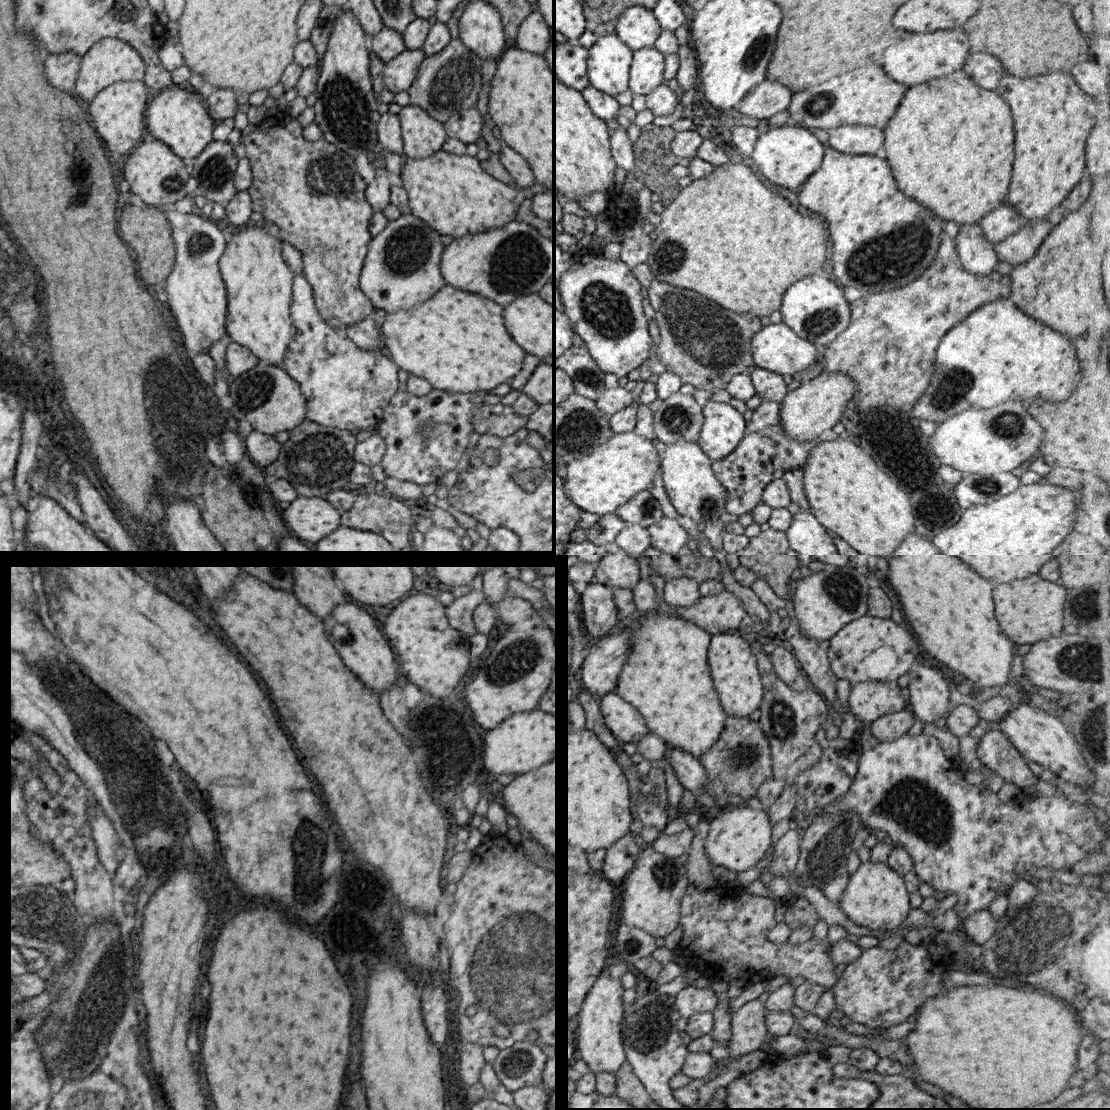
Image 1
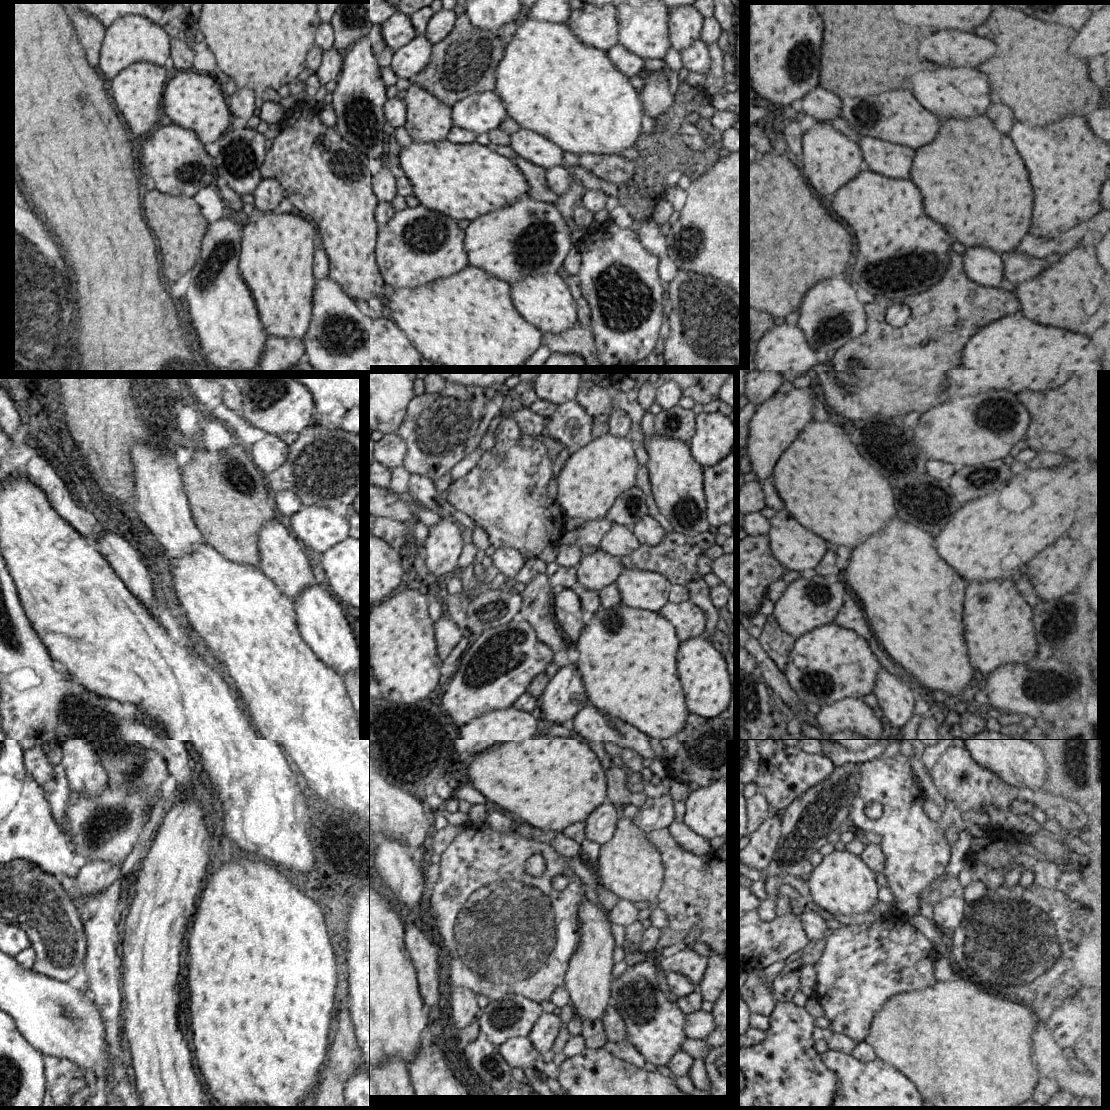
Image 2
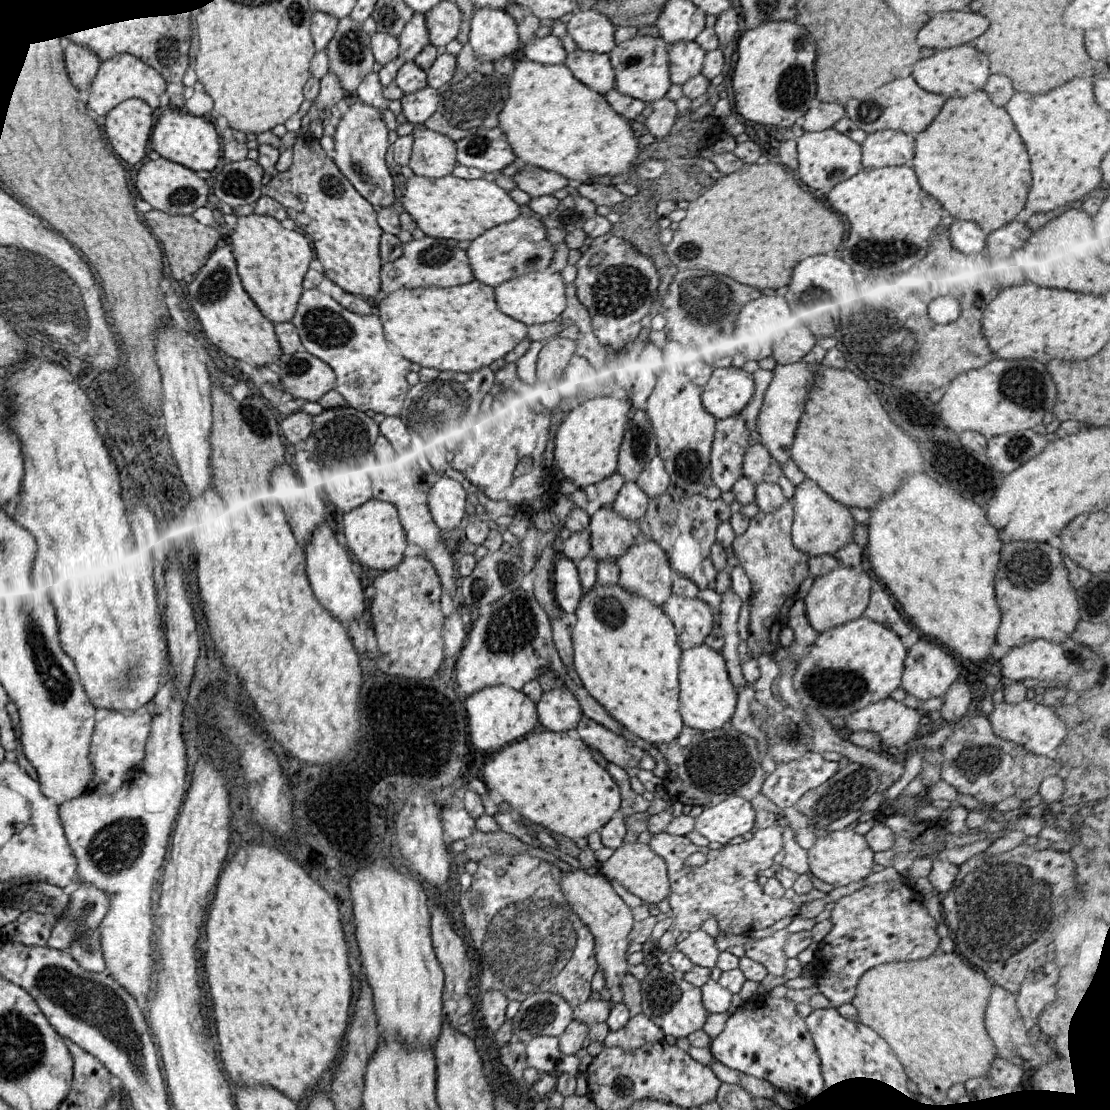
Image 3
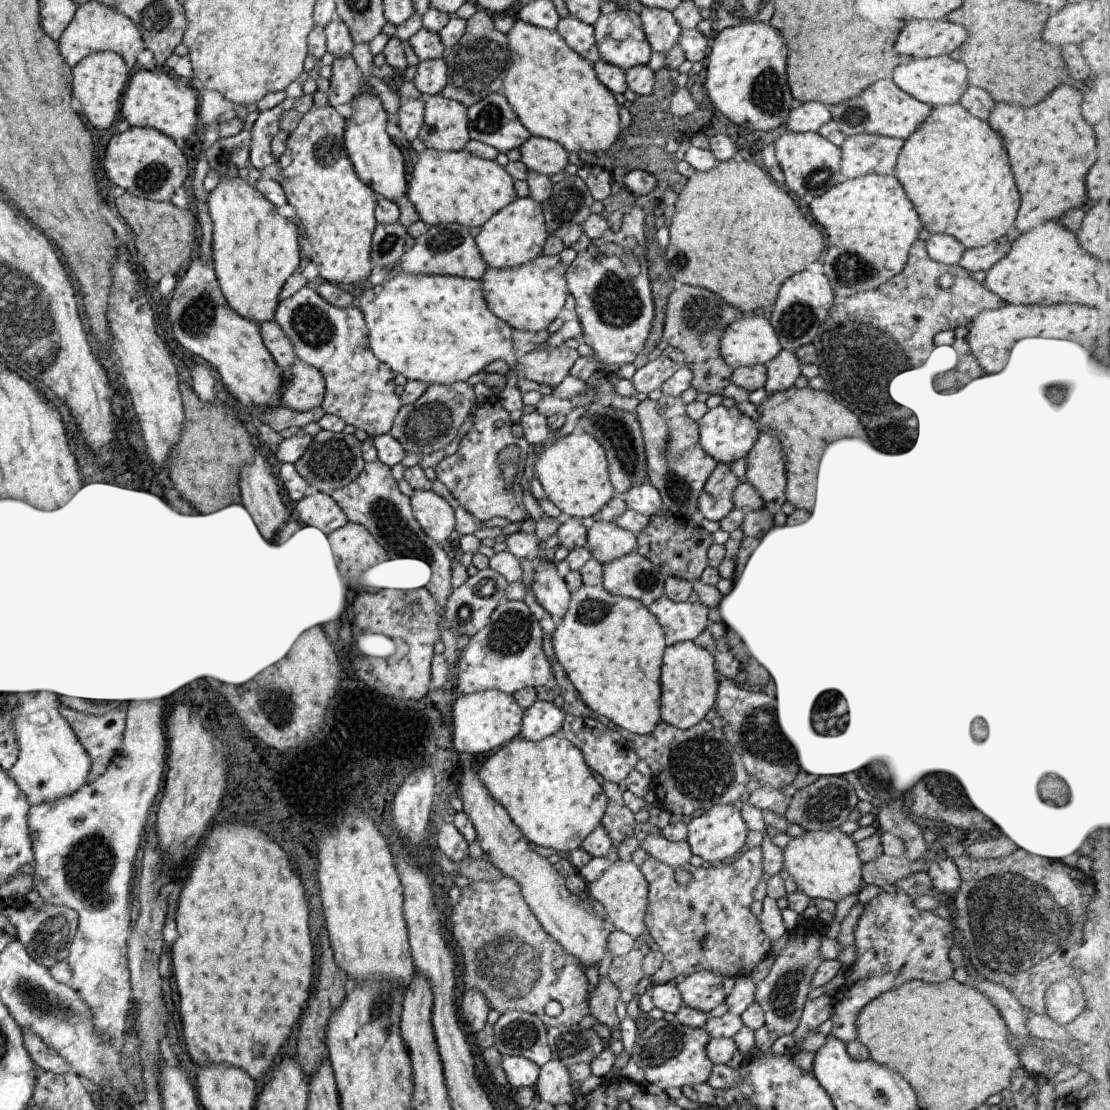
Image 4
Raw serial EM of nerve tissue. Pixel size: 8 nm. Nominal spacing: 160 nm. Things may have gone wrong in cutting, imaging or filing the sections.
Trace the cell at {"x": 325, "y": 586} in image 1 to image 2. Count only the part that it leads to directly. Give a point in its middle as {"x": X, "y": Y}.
{"x": 282, "y": 560}

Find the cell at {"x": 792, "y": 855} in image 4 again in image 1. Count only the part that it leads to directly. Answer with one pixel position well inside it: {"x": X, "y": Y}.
{"x": 875, "y": 895}

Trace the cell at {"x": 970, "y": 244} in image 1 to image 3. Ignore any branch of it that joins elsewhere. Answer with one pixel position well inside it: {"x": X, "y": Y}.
{"x": 968, "y": 238}

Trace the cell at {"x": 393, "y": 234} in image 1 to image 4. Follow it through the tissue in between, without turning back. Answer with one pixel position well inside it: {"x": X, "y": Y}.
{"x": 445, "y": 250}

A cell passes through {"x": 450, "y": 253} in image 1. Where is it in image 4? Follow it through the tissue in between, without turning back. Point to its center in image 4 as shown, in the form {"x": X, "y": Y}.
{"x": 516, "y": 235}

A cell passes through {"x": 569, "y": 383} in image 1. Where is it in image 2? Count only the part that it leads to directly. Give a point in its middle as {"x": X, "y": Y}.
{"x": 558, "y": 383}

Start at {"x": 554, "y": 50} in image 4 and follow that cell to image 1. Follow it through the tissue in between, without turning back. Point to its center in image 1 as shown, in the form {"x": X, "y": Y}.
{"x": 547, "y": 122}

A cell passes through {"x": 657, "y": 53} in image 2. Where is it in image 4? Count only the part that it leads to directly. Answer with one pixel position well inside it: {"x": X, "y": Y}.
{"x": 619, "y": 36}

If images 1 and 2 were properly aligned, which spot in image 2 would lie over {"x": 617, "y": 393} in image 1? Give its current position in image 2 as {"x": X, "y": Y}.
{"x": 618, "y": 397}

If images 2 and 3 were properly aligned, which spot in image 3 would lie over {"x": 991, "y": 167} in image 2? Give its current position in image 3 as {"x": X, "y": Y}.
{"x": 991, "y": 142}

